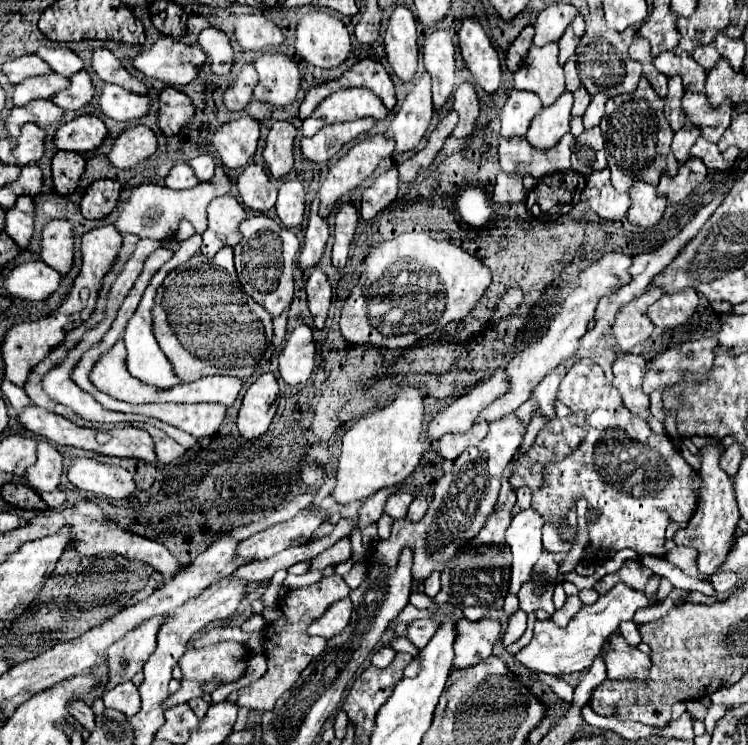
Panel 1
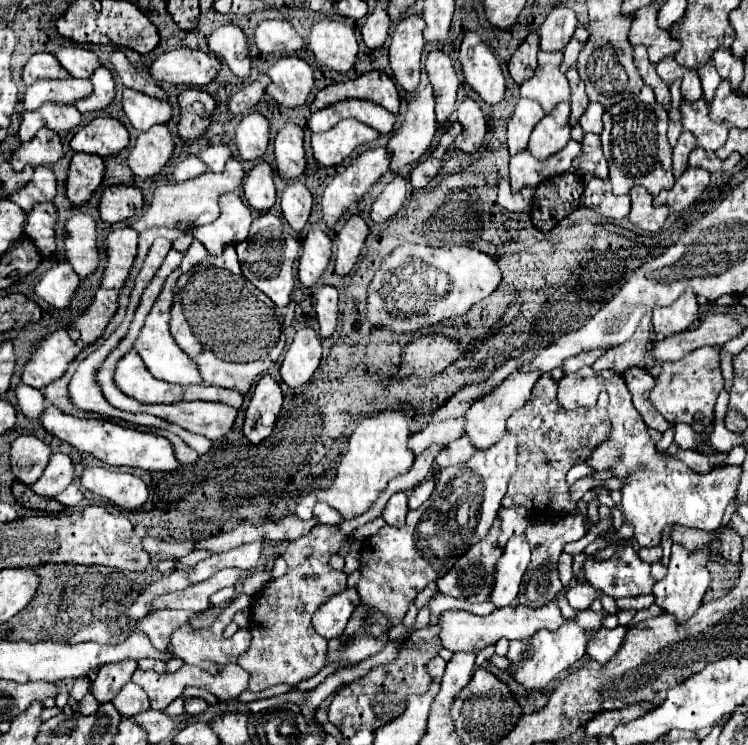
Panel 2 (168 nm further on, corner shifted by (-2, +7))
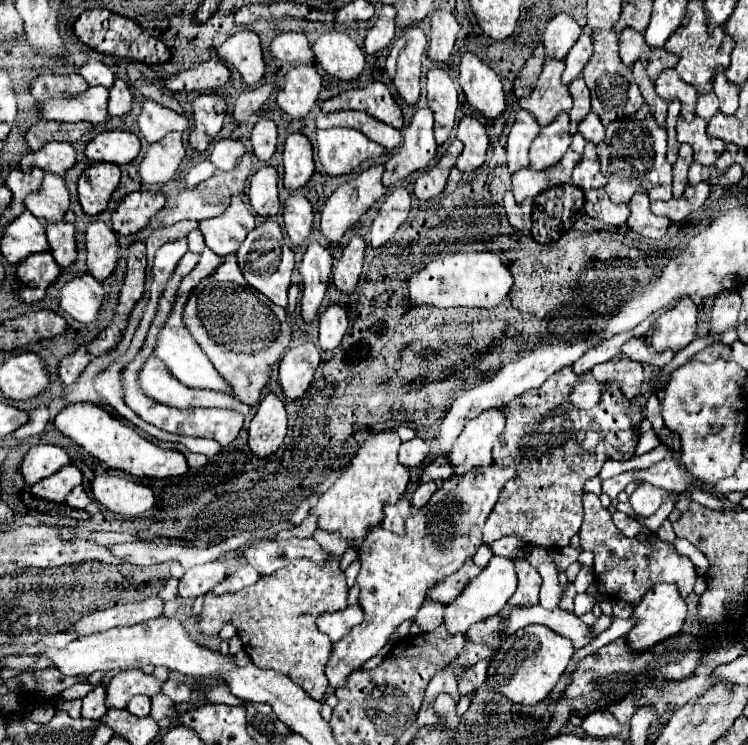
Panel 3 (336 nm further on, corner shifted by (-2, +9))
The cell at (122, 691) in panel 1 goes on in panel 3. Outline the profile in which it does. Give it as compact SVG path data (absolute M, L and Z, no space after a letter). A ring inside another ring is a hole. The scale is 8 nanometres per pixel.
M136 695L136 699L130 699L126 709L136 717L148 717L150 715L150 699L142 697L142 695Z

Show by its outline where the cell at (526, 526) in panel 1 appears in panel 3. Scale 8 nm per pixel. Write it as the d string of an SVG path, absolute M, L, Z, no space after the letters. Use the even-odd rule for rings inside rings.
M492 557L490 563L486 565L486 569L478 577L474 577L450 605L446 605L444 625L446 625L448 633L450 635L456 635L456 633L466 635L466 631L472 623L478 623L478 621L484 621L492 615L496 615L506 605L506 601L514 595L516 583L518 581L516 581L516 571L514 571L514 561Z

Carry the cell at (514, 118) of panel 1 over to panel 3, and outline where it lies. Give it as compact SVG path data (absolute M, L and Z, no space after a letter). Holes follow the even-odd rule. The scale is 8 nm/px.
M520 109L516 113L516 119L506 143L506 153L508 153L506 165L510 173L516 173L518 169L528 167L528 149L530 149L530 143L538 137L538 133L540 133L540 125L536 123L536 119L532 119L528 111Z

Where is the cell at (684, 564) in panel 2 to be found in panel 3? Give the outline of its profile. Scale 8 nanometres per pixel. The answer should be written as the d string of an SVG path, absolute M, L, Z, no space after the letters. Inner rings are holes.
M656 585L652 587L642 603L638 603L634 607L634 613L632 613L632 619L636 621L636 625L628 631L626 635L626 643L630 647L632 653L640 653L640 651L648 651L650 647L662 643L664 639L668 637L674 637L676 633L680 633L682 629L682 623L684 623L684 617L686 617L686 601L680 599L678 595L678 589L672 587L672 585Z

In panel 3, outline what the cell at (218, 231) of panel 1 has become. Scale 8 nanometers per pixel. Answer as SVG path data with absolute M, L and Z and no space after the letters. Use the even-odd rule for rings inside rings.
M238 195L232 197L232 203L224 215L200 223L200 231L206 239L206 245L220 257L236 253L240 243L252 229L254 215Z

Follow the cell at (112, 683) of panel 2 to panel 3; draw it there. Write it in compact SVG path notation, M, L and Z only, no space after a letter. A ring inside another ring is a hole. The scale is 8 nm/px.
M104 685L96 687L92 693L88 693L82 699L82 717L84 719L98 721L106 711L108 711L108 707L104 703Z

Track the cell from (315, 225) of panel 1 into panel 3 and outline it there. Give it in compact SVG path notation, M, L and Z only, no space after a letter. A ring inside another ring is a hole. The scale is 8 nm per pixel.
M312 243L306 249L304 259L300 263L300 275L304 279L304 291L302 291L302 301L300 301L302 319L306 323L310 323L316 319L320 303L326 293L326 287L332 279L330 251L318 243Z

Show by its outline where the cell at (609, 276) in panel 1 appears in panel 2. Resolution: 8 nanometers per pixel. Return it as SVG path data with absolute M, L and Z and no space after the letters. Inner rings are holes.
M530 369L530 371L516 371L512 373L508 379L504 379L498 389L494 389L492 393L480 397L478 401L472 403L472 407L466 411L466 435L472 439L472 443L478 447L478 449L488 449L490 445L494 445L504 429L506 429L506 419L520 407L528 401L530 397L530 391L534 387L534 383L538 381L542 373L538 373L536 369Z

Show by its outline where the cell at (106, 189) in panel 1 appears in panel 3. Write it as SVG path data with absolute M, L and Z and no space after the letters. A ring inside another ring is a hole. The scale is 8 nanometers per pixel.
M130 193L112 213L112 229L118 235L132 235L146 229L152 217L164 209L166 197L162 193Z

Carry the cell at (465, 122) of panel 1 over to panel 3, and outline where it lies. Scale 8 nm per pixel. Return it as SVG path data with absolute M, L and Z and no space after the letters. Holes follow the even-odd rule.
M462 117L456 127L456 137L464 143L464 151L458 157L456 169L462 173L478 169L484 163L486 149L490 143L484 125L480 125L476 117Z

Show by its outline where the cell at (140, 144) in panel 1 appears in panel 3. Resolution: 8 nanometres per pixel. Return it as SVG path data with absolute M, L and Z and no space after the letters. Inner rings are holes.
M168 133L160 143L150 145L140 163L140 175L146 183L168 183L180 167L186 151L180 133Z

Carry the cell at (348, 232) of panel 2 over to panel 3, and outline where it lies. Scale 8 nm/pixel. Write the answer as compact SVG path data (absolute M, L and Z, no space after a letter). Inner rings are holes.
M354 235L350 243L344 247L342 257L336 263L334 269L334 285L342 293L352 293L356 289L356 283L362 273L362 263L364 263L364 241L360 235Z

